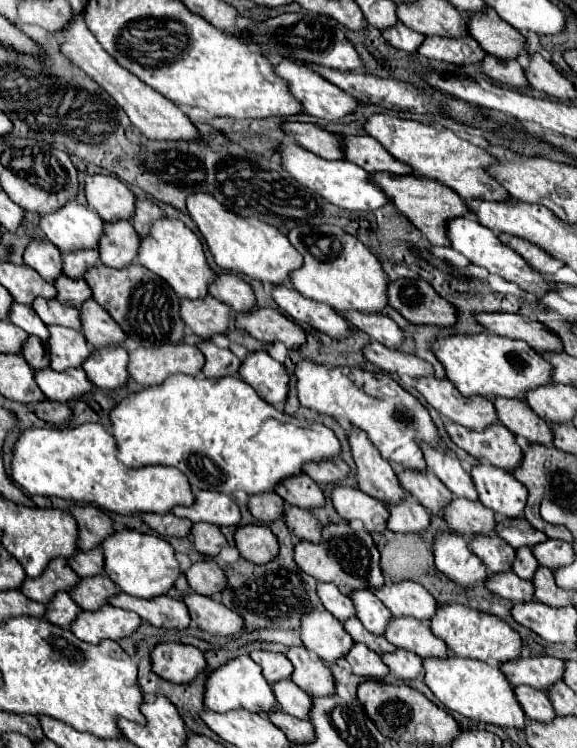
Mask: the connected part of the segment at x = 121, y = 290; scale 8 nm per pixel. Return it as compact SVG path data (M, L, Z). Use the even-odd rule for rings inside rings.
M131 263L123 269L113 267L93 267L85 281L91 285L93 299L109 311L113 319L121 325L129 339L143 347L159 347L167 343L181 343L185 337L185 321L181 319L181 299L179 295L155 273L139 263Z

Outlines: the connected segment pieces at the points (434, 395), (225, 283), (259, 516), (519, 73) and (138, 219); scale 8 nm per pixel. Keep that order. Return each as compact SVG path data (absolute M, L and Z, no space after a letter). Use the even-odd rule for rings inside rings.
M423 377L417 379L415 387L431 407L457 425L483 431L499 423L493 403L487 403L487 399L467 399L459 395L459 391L447 379L439 381L437 377Z
M219 275L217 281L211 285L209 293L221 303L229 305L235 313L251 313L257 309L257 299L251 285L237 275Z
M277 493L251 495L249 497L249 511L257 521L269 525L285 515L285 503Z
M487 55L487 59L483 59L483 73L493 77L495 81L501 81L501 83L507 83L515 89L525 89L529 87L529 81L527 81L527 75L523 73L521 65L517 61L499 61L495 59L493 55Z
M139 199L139 201L137 201L137 213L135 213L135 219L133 219L131 223L133 223L135 231L137 231L141 237L147 237L151 225L153 225L157 219L163 219L163 217L165 217L163 211L161 211L155 203L151 203L151 201L147 201L147 199Z

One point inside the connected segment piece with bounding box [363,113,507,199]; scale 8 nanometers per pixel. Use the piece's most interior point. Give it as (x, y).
(441, 155)

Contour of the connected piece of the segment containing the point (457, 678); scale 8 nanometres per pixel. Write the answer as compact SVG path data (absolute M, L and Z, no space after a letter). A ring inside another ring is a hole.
M425 659L425 683L435 693L435 697L449 709L467 719L507 727L507 729L525 729L525 711L517 703L513 687L507 683L503 671L497 665L489 665L475 659Z

